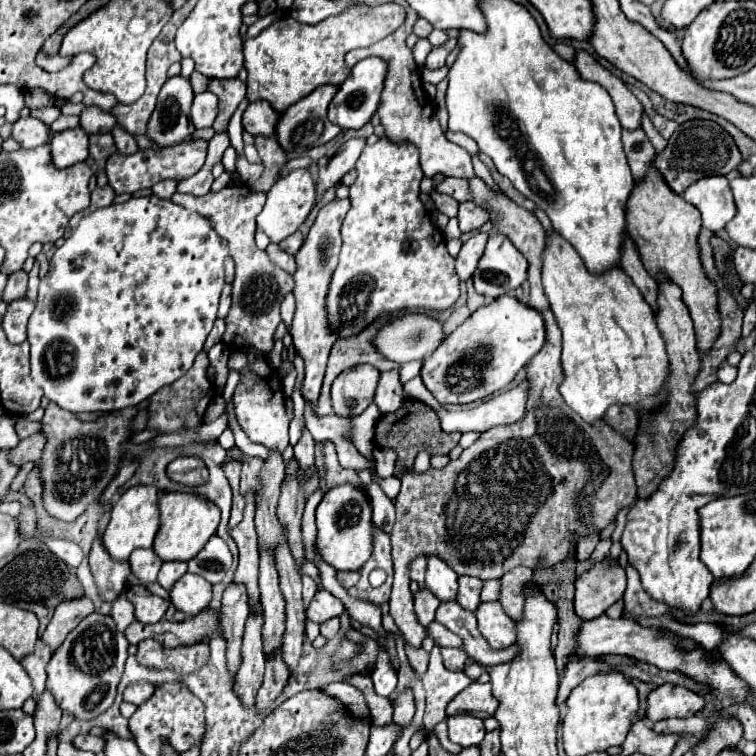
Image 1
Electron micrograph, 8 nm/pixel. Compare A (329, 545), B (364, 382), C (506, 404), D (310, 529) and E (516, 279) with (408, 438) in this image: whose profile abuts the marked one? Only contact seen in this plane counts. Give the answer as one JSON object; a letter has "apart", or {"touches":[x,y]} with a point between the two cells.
{"A":"apart","B":"apart","C":{"touches":[439,421]},"D":"apart","E":"apart"}

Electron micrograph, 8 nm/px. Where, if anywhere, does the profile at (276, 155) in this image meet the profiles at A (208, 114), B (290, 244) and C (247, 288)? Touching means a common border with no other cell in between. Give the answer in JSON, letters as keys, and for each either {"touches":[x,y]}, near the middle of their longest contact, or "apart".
{"A":"apart","B":"apart","C":{"touches":[257,189]}}

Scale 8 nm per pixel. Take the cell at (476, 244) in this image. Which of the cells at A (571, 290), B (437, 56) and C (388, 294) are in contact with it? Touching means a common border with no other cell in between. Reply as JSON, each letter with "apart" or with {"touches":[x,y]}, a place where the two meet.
{"A":"apart","B":"apart","C":{"touches":[456,270]}}

